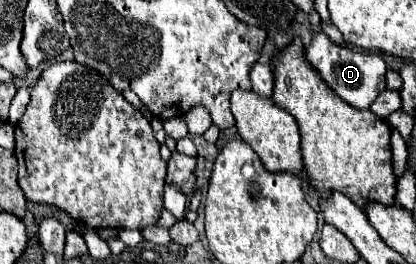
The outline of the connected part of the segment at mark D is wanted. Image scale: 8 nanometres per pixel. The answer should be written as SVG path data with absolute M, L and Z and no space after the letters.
M321 30L313 36L311 46L305 50L305 60L315 68L321 80L339 96L343 102L357 110L367 110L371 102L385 90L385 60L379 54L365 54L331 42Z

